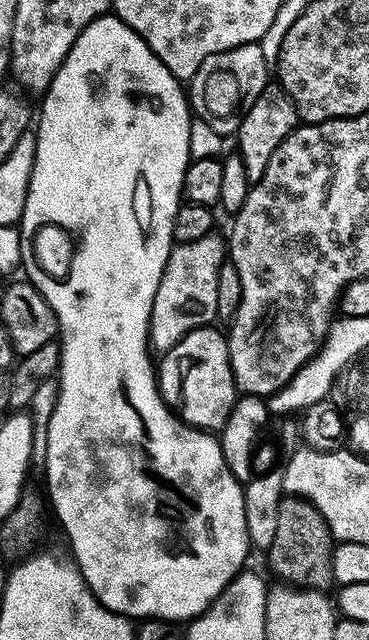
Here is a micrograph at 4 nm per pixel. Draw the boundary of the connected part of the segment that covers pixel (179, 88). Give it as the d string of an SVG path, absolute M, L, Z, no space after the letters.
M106 16L104 18L96 18L92 24L81 34L76 42L75 48L67 56L65 63L61 65L60 72L55 76L55 80L49 85L48 94L44 95L43 102L45 107L39 110L39 126L41 122L41 130L36 131L37 135L37 159L35 160L35 168L33 169L33 179L31 180L31 188L27 196L27 208L23 212L19 223L21 232L21 260L23 270L28 281L33 283L33 286L47 300L47 304L51 304L51 308L57 317L57 329L59 331L59 345L61 350L61 366L59 371L58 404L54 410L54 415L51 416L50 432L47 436L47 460L43 467L43 473L49 477L49 498L51 510L57 513L57 518L61 521L61 526L65 529L65 534L69 537L69 546L73 549L71 555L72 561L75 563L81 575L84 576L85 582L89 585L89 590L106 606L113 614L122 614L130 620L156 620L159 622L172 622L174 624L192 623L194 620L201 617L202 614L209 613L209 609L221 599L221 595L225 593L232 582L237 578L238 574L246 569L245 561L251 555L251 547L249 544L249 533L247 532L247 508L245 507L245 486L237 479L229 468L227 468L227 460L223 456L223 448L220 441L212 433L204 430L197 430L193 426L188 426L187 423L181 421L180 417L165 403L165 398L161 394L159 385L159 374L155 369L155 362L149 359L151 355L151 343L149 340L149 325L151 324L151 312L155 308L155 296L159 292L159 284L163 280L163 272L167 268L167 260L173 255L173 233L175 232L175 216L179 212L179 208L183 205L183 195L185 193L185 173L189 171L189 163L191 161L191 130L192 124L195 121L194 115L187 112L190 109L187 90L184 85L173 75L171 71L163 64L163 60L159 60L159 56L155 56L155 52L148 46L132 30L126 22L121 21L116 16Z

